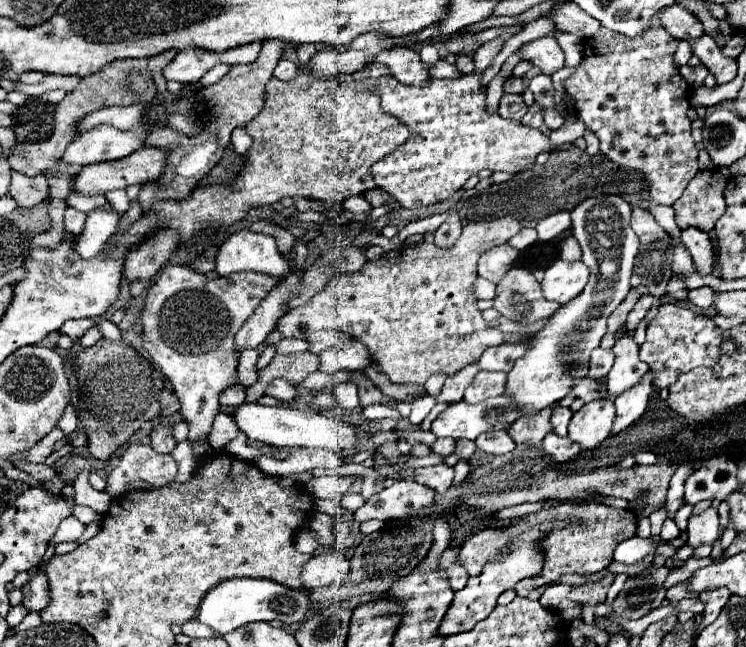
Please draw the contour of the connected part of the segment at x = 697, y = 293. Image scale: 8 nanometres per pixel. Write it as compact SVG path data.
M700 287L700 289L692 289L690 291L690 299L694 305L702 307L702 309L708 309L712 305L712 293L716 293L714 289L710 287Z

